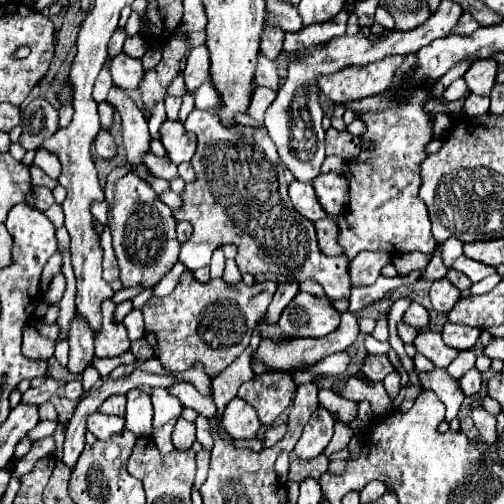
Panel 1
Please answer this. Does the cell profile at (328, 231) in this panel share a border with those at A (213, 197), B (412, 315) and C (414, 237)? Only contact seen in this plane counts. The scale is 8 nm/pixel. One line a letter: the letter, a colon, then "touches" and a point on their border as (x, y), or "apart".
A: touches (318, 244)
B: apart
C: touches (337, 236)

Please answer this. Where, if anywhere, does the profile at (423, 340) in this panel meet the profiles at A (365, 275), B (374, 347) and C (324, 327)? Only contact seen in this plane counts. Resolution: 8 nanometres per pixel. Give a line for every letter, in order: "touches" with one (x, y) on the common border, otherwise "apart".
A: apart
B: apart
C: apart

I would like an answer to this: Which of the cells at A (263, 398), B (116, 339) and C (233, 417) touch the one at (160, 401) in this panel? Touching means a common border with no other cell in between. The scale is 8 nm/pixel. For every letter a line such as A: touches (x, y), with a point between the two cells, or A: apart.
A: apart
B: apart
C: apart

